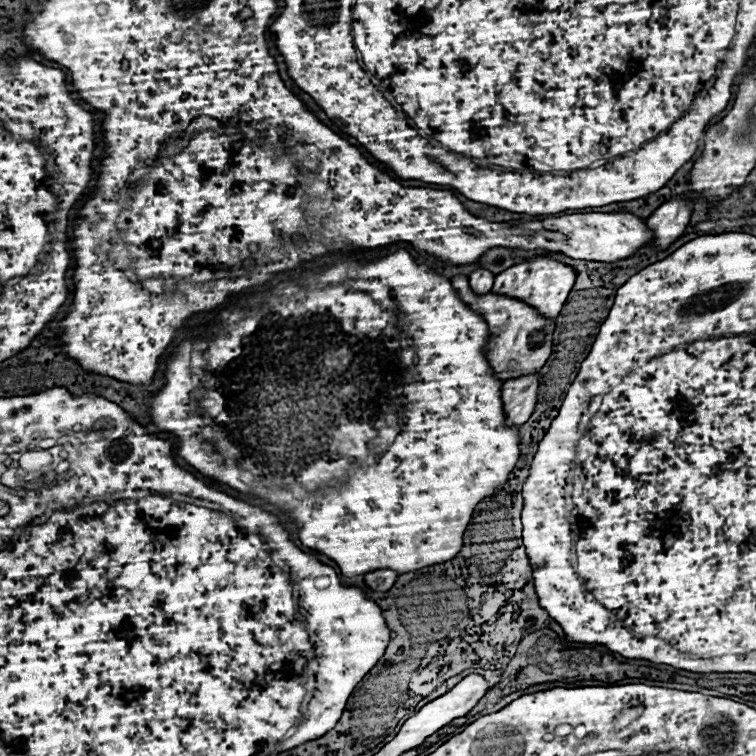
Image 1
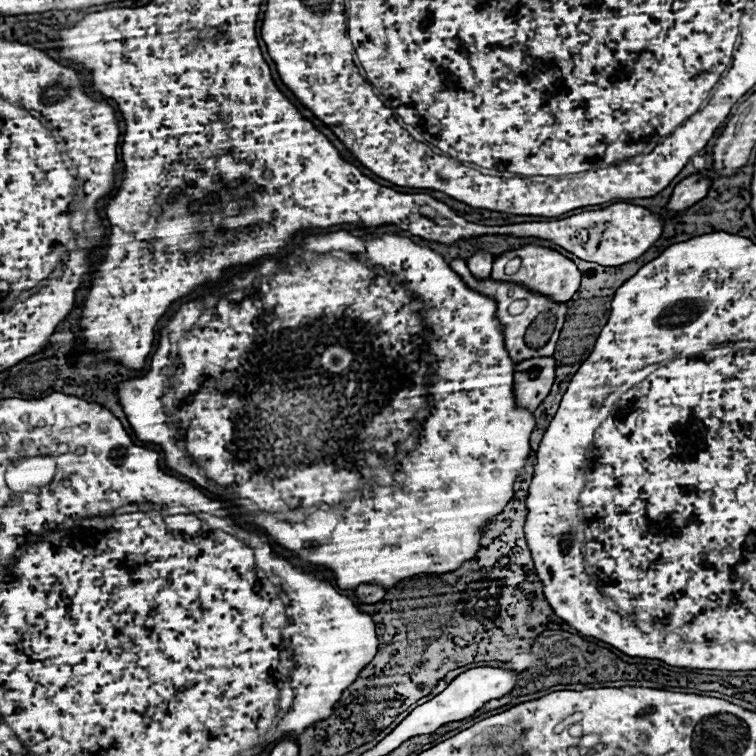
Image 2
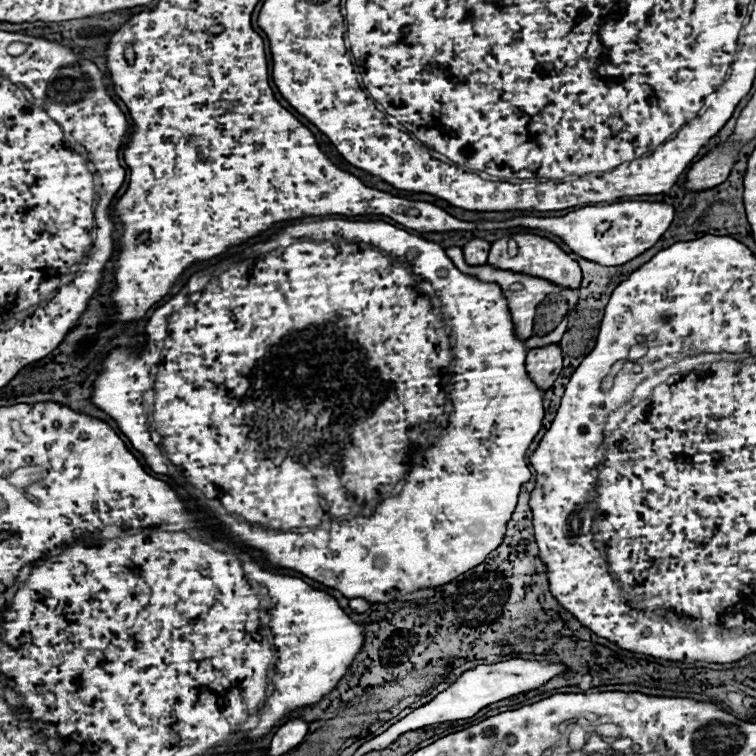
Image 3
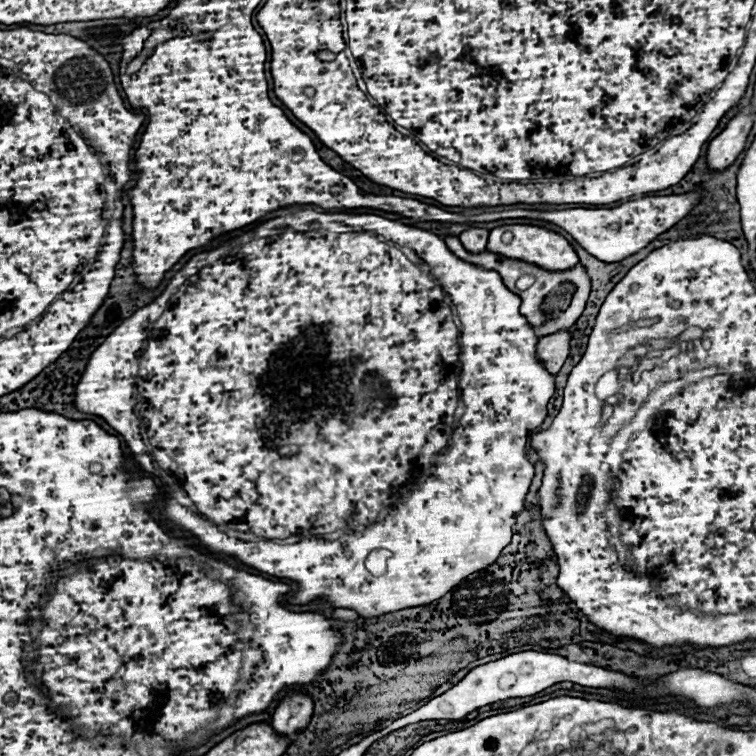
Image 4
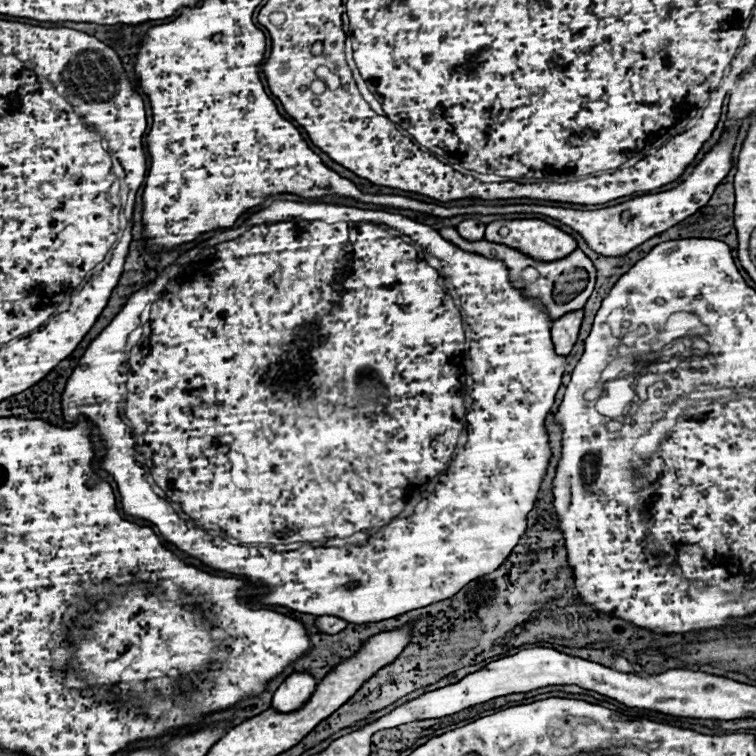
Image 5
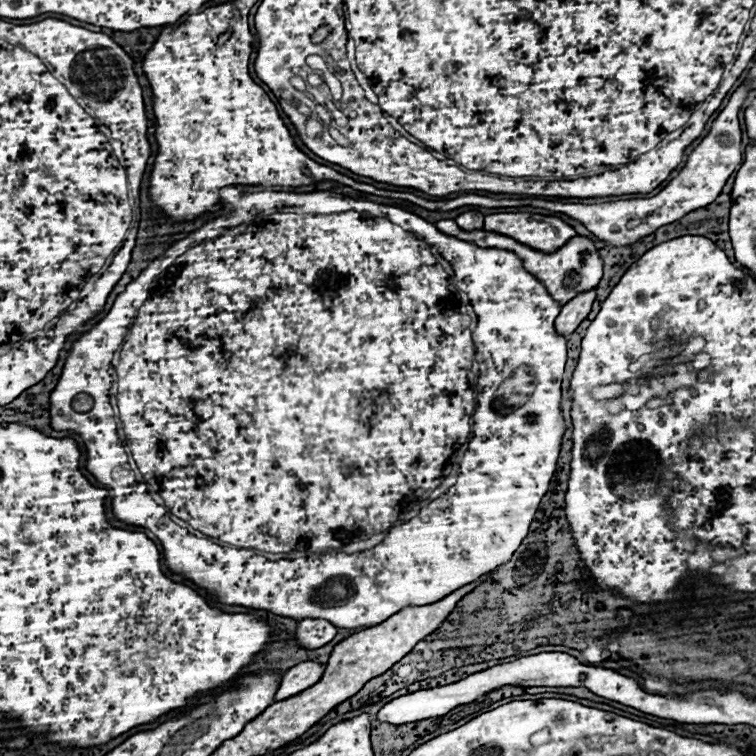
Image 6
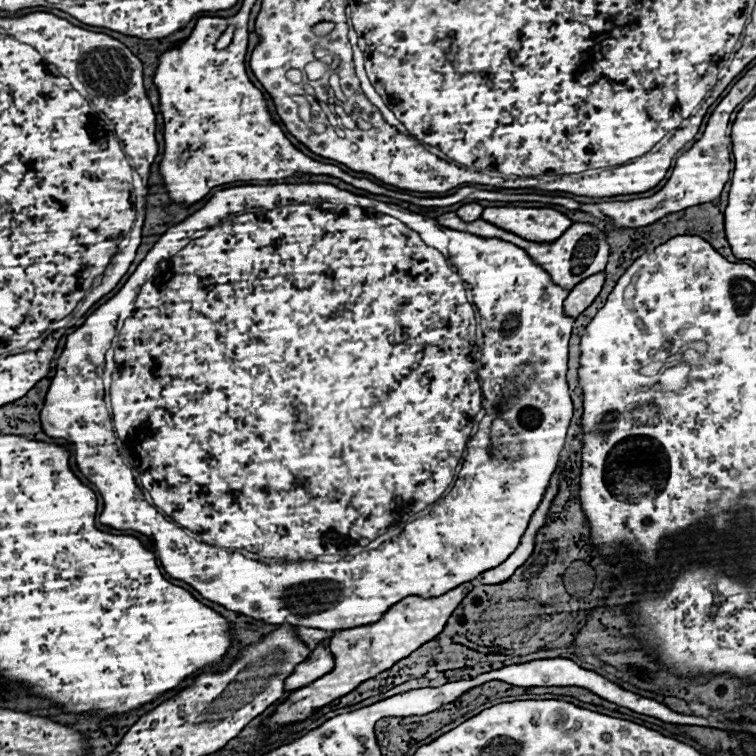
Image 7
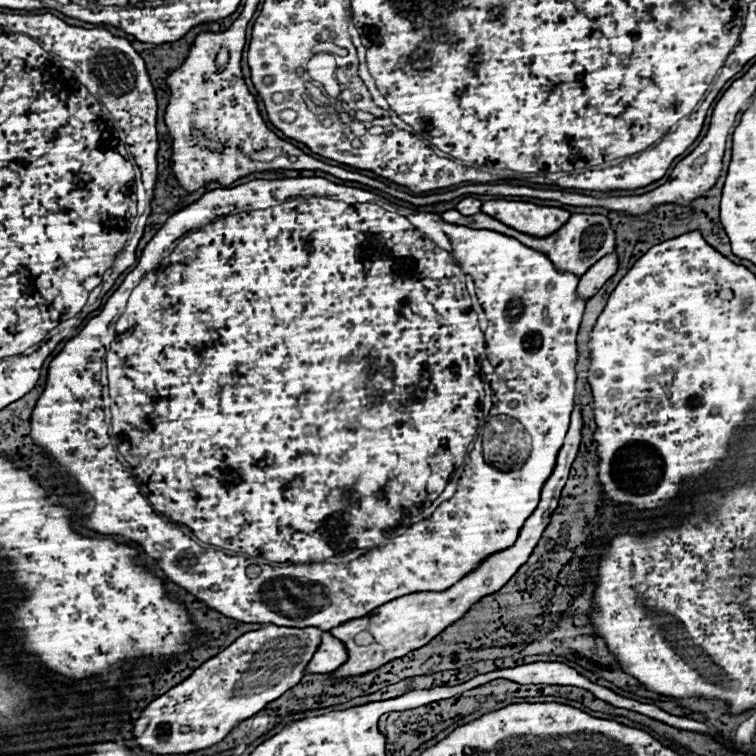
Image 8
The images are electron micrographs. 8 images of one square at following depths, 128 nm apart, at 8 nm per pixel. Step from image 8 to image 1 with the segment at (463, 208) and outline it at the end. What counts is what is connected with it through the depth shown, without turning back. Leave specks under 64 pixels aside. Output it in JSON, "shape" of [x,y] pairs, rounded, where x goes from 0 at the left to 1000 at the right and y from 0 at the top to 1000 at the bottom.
{"shape":[[[632,354],[622,362],[622,381],[627,389],[646,389],[651,384],[651,373],[653,373],[653,362],[648,362],[640,354]]]}

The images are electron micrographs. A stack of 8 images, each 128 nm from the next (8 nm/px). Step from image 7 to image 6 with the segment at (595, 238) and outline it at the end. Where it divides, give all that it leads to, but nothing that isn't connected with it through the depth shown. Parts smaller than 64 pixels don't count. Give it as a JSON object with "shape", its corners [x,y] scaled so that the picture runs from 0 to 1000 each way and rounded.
{"shape":[[[582,291],[577,299],[579,299],[582,307],[587,307],[593,312],[601,312],[601,315],[608,315],[608,317],[616,317],[616,320],[624,320],[630,325],[638,325],[638,328],[659,328],[659,331],[675,331],[675,333],[680,333],[685,341],[690,341],[693,354],[701,362],[706,362],[722,378],[725,389],[741,405],[746,405],[749,399],[754,399],[765,389],[772,389],[775,384],[788,381],[791,373],[794,373],[794,368],[796,368],[796,344],[791,339],[791,331],[786,325],[786,320],[778,317],[778,315],[772,315],[772,312],[759,312],[754,320],[749,320],[749,325],[743,325],[733,336],[720,336],[720,333],[704,331],[698,325],[690,325],[688,320],[680,320],[677,315],[664,315],[664,310],[648,310],[643,304],[616,307],[611,302],[606,302],[606,296],[601,291]]]}

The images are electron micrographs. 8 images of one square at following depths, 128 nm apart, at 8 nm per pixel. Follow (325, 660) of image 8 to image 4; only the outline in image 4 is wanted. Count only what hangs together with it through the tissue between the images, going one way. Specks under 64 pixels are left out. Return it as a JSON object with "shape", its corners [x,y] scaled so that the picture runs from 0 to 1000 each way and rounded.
{"shape":[[[381,915],[373,929],[365,934],[360,947],[360,963],[365,971],[376,971],[389,979],[397,968],[405,966],[413,950],[413,926],[399,915]]]}

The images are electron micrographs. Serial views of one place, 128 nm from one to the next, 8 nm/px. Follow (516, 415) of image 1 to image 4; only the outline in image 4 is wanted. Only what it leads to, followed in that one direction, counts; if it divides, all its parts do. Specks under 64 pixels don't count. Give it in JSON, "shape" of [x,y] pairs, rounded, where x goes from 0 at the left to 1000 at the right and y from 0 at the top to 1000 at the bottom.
{"shape":[[[735,439],[717,444],[709,455],[709,468],[728,495],[738,495],[754,466],[754,439]]]}

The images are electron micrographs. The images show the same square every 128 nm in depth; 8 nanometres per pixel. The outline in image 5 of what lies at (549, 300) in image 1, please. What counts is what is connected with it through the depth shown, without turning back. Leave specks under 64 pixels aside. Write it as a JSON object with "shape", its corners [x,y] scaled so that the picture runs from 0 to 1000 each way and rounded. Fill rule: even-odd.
{"shape":[[[661,291],[643,299],[646,320],[667,323],[680,331],[688,331],[690,336],[698,336],[701,341],[712,341],[717,347],[733,347],[741,341],[749,341],[762,331],[762,317],[743,307],[735,299],[728,299],[720,291]],[[664,299],[675,302],[675,310],[664,315],[659,304]]]}

